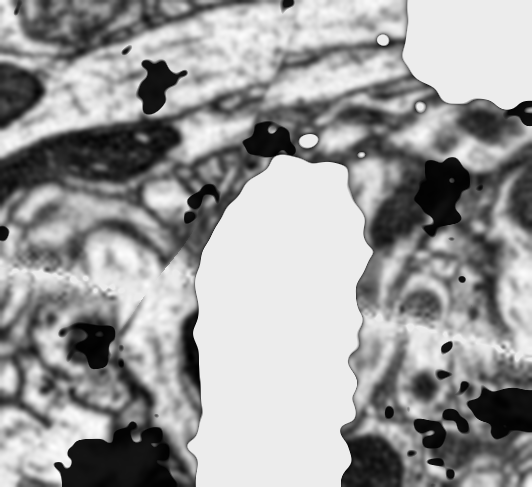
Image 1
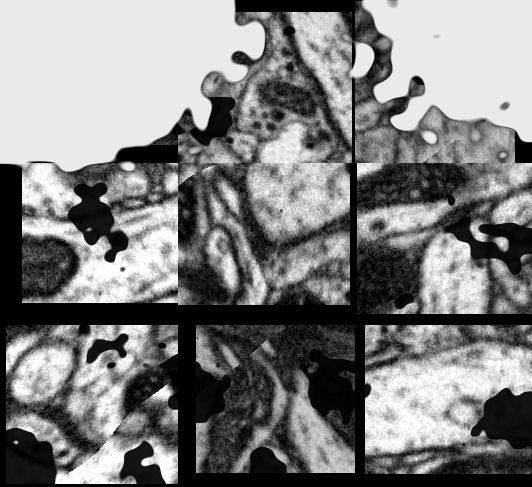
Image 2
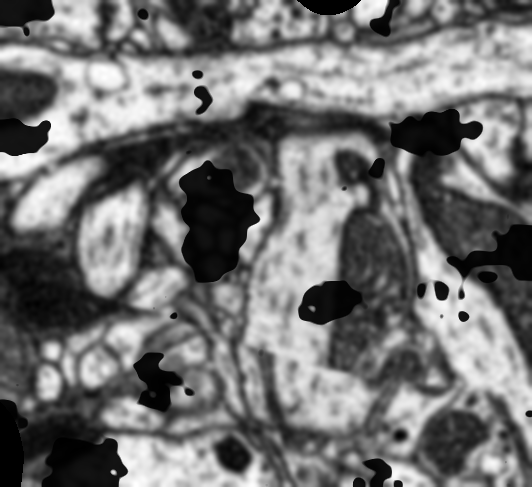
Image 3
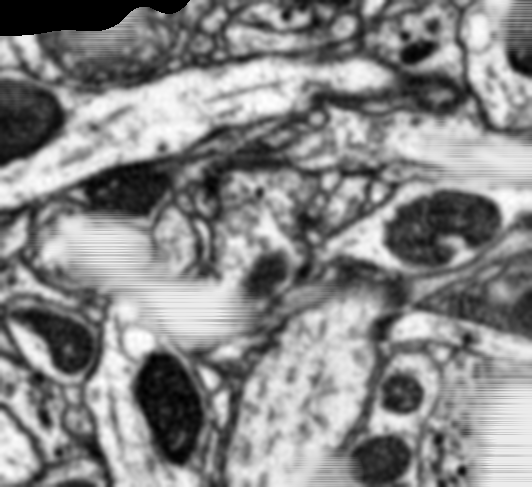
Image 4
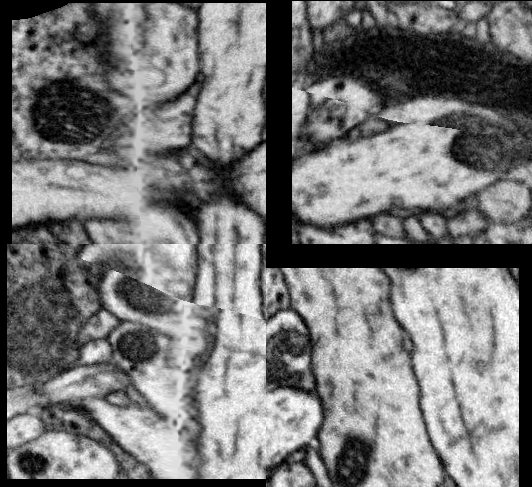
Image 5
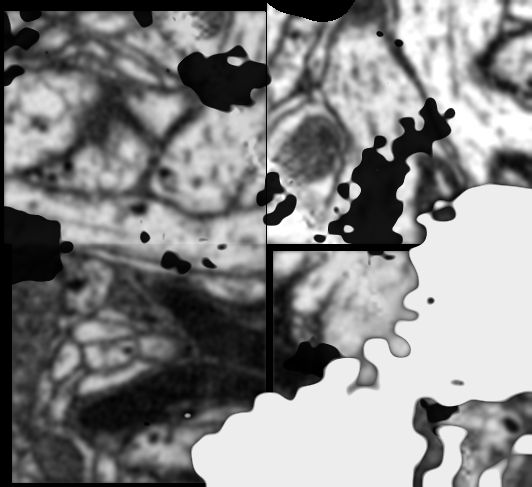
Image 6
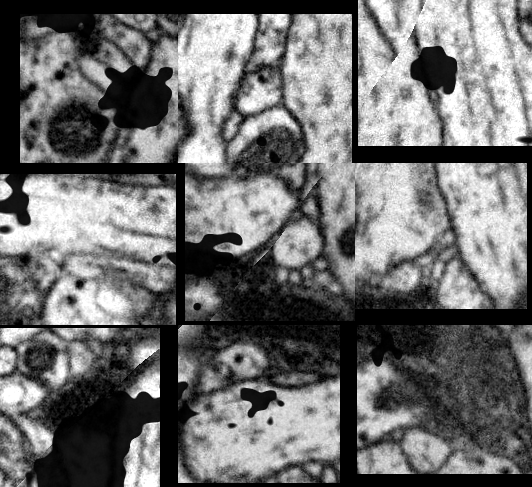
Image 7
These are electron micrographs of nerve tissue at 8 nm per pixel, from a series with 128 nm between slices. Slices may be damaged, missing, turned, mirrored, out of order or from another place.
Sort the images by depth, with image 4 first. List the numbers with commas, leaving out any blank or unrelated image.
4, 1, 2, 3, 6, 7, 5

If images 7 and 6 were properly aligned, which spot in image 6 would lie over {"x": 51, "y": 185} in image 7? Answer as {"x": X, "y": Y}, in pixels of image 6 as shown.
{"x": 106, "y": 199}

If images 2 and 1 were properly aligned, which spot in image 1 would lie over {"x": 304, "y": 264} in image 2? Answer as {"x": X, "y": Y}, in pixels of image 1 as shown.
{"x": 360, "y": 415}

